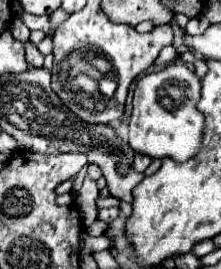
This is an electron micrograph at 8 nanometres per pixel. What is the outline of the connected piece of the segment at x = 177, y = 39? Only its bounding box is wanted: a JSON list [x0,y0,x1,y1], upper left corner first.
[171,20,189,58]

